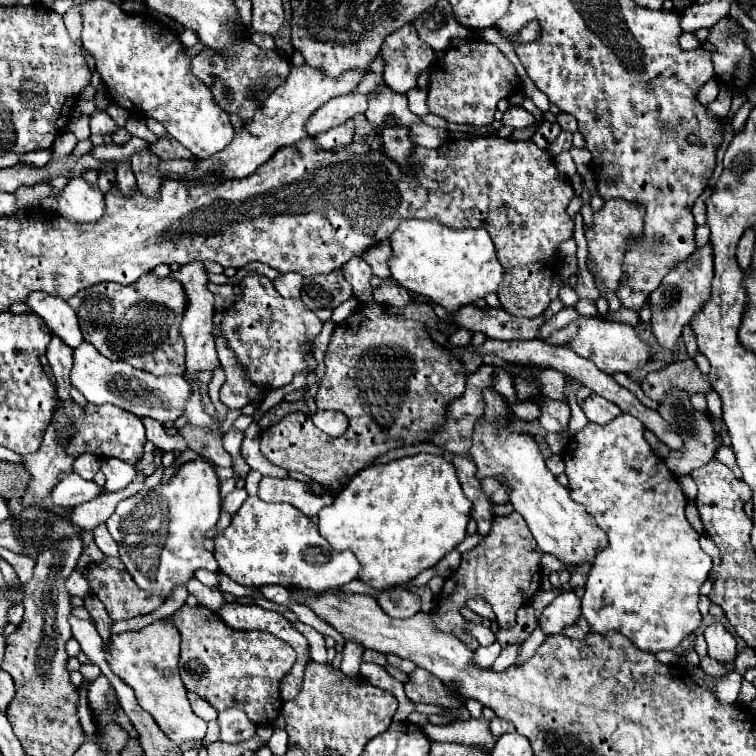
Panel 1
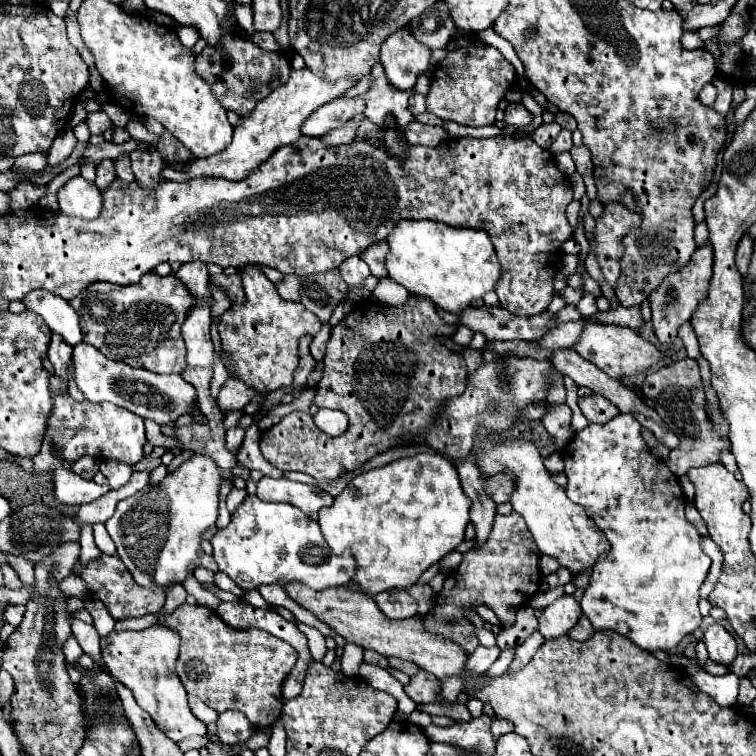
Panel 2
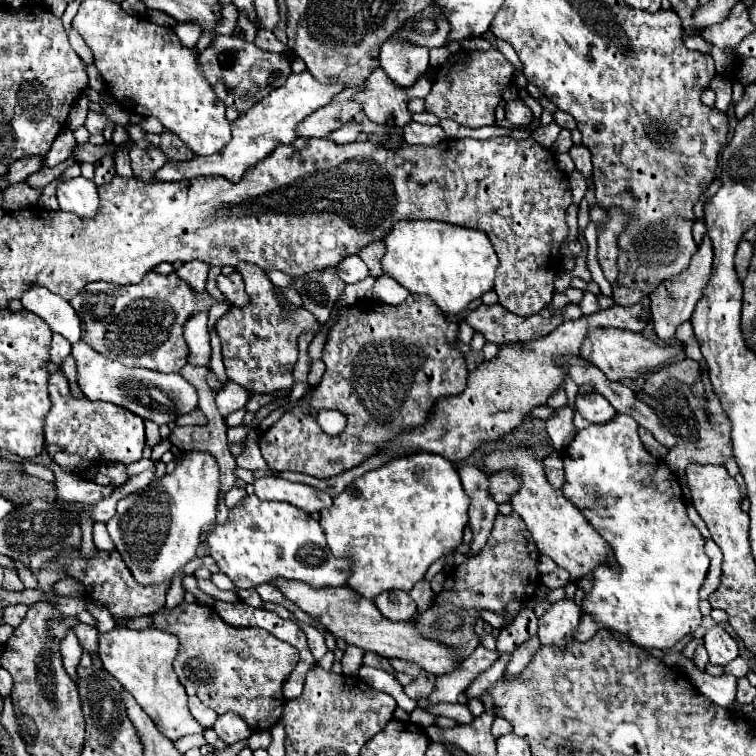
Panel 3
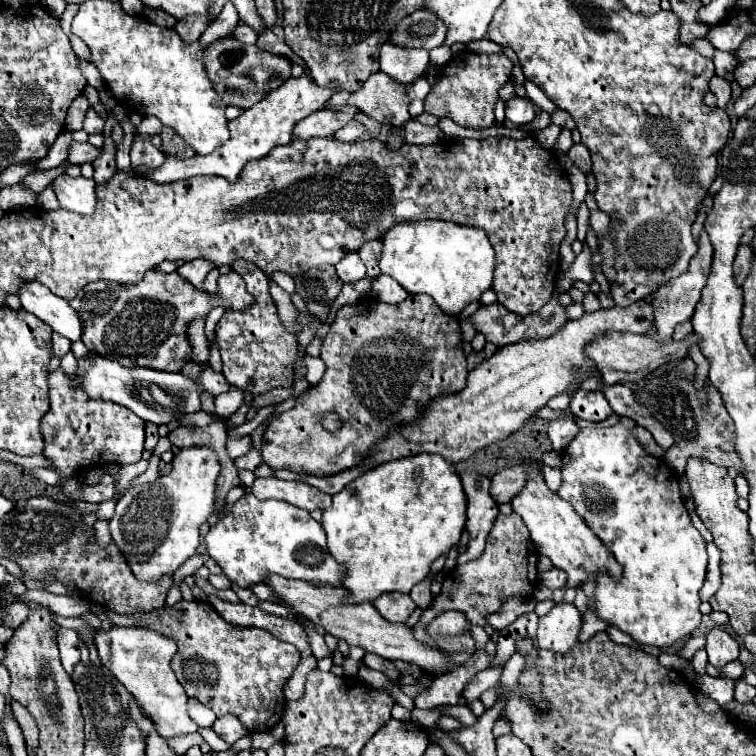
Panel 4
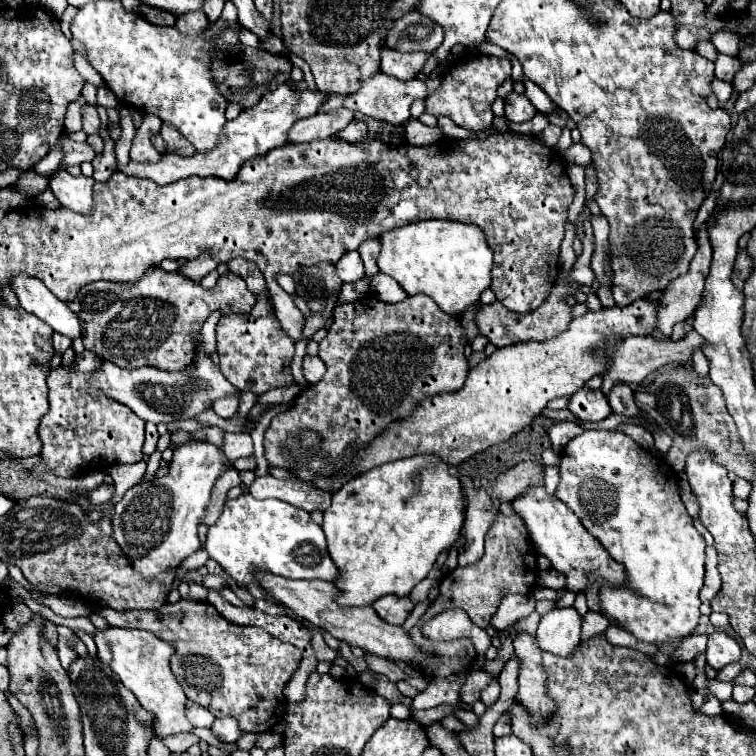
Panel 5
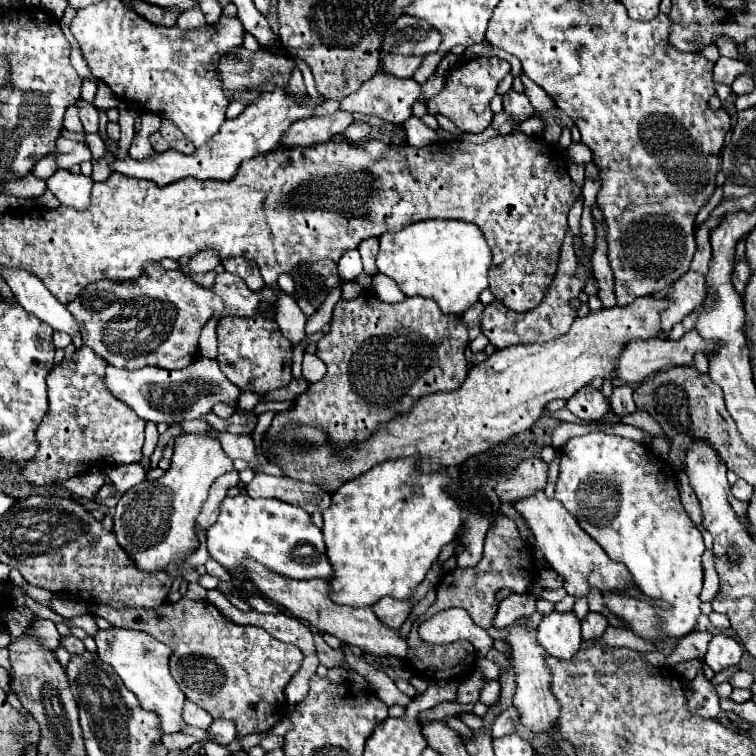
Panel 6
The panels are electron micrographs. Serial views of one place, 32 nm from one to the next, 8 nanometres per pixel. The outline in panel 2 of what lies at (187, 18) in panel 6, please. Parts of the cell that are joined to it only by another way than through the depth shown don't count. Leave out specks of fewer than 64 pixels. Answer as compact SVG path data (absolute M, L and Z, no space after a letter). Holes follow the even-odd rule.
M181 25L176 28L175 32L182 44L189 49L191 49L200 38L198 30L192 28L191 26Z

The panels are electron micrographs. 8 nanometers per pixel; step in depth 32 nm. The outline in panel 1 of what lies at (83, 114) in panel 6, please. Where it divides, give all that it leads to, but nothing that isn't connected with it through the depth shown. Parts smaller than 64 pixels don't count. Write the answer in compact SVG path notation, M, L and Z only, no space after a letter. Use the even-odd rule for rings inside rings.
M94 112L92 120L90 120L90 132L92 134L114 134L120 126L106 114L106 112Z

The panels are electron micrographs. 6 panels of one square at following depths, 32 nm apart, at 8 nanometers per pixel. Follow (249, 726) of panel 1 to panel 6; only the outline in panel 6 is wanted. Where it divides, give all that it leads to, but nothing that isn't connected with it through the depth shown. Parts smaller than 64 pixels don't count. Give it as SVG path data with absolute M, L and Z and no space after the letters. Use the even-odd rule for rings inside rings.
M218 718L212 722L212 726L208 728L212 740L216 740L218 744L226 746L230 742L234 742L238 736L236 736L236 726L232 724L232 720L224 720L224 718Z

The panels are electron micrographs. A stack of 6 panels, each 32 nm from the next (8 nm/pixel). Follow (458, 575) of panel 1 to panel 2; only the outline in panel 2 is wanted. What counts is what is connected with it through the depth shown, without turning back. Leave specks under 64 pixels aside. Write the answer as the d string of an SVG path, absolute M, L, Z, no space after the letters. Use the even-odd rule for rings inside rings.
M512 512L508 516L496 514L488 540L480 548L474 548L464 554L464 560L458 566L456 574L452 574L454 586L442 588L436 598L436 606L426 614L428 628L436 634L444 634L446 638L466 644L470 622L458 608L468 608L474 602L490 606L498 616L500 626L510 628L514 624L516 610L536 594L536 588L542 580L542 576L538 574L538 560L540 552L536 552L532 534L528 532L524 518L518 512Z

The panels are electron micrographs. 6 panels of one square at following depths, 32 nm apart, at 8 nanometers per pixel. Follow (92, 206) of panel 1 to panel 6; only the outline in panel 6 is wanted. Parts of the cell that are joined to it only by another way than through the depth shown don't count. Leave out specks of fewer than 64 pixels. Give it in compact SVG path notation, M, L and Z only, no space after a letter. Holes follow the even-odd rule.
M56 170L46 180L46 184L48 190L60 200L60 204L76 210L88 210L94 182L84 174L70 174L68 170Z

